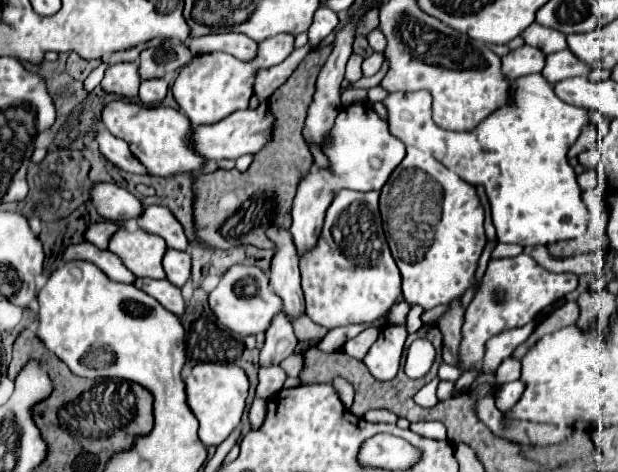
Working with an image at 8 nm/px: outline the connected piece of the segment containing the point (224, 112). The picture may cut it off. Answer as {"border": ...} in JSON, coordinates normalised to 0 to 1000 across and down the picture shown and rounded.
{"border":[[[448,72],[442,81],[419,89],[419,114],[406,131],[390,131],[377,123],[374,114],[361,114],[361,110],[316,119],[303,140],[293,144],[277,195],[286,220],[293,225],[293,233],[306,246],[312,271],[332,267],[332,263],[351,263],[371,242],[400,229],[403,208],[409,203],[409,178],[413,178],[416,153],[455,136],[474,106],[477,106],[477,76]]]}

